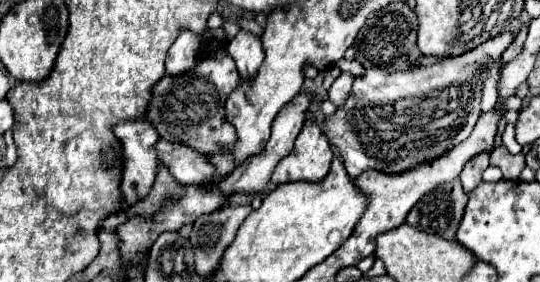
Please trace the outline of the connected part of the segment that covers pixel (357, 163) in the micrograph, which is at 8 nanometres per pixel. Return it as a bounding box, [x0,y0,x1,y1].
[325,32,515,178]

